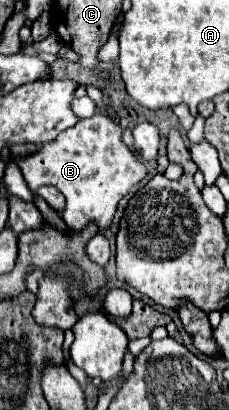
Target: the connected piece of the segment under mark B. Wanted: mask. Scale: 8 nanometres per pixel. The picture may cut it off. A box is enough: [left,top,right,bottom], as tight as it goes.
[19,114,147,230]

